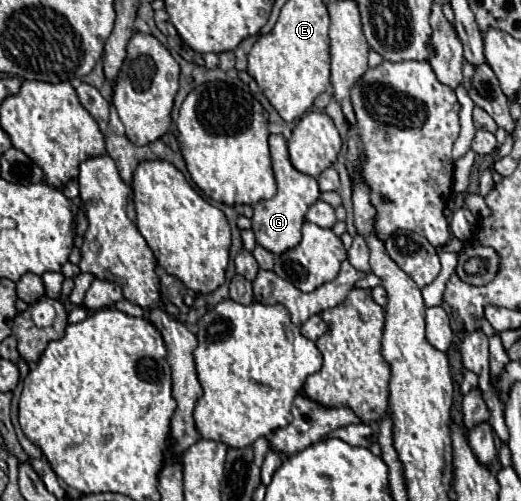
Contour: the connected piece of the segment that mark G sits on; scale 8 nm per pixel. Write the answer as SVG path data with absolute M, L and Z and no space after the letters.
M269 135L269 149L271 149L271 161L273 161L273 173L277 179L277 195L271 199L263 199L253 205L253 233L259 245L263 245L267 251L279 255L285 249L295 247L301 241L301 225L305 221L305 213L313 201L319 199L321 191L317 185L317 179L311 175L305 175L297 171L287 153L287 141L283 135Z

